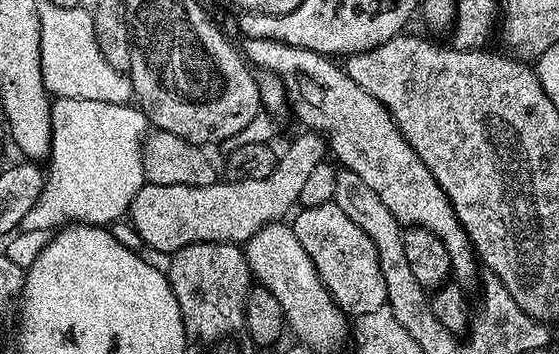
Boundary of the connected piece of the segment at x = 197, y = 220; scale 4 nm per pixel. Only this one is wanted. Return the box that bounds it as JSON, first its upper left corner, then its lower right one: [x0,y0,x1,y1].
[127,130,327,254]

